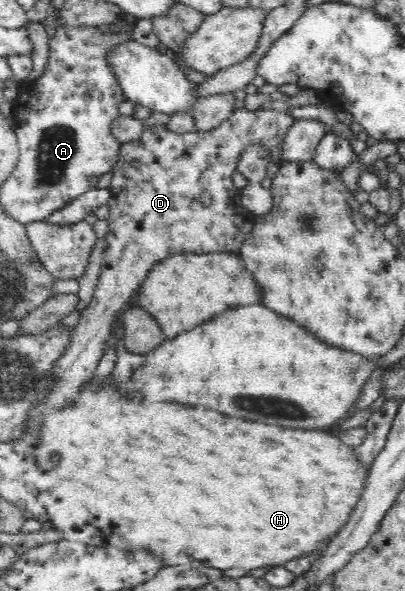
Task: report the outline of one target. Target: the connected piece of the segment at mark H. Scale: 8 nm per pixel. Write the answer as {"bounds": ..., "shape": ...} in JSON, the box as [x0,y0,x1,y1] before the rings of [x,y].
{"bounds":[33,369,367,570],"shape":[[[94,369],[91,372],[91,377],[86,379],[79,389],[69,398],[68,402],[60,405],[60,408],[52,408],[47,413],[43,414],[42,420],[37,426],[37,435],[33,444],[35,472],[37,472],[36,481],[36,499],[46,510],[47,527],[54,529],[62,539],[69,541],[78,541],[84,545],[95,547],[116,547],[133,549],[138,547],[146,547],[156,551],[156,555],[162,555],[169,565],[188,565],[192,567],[212,567],[226,570],[228,568],[244,566],[248,570],[260,568],[264,566],[278,566],[284,564],[288,559],[300,554],[310,554],[310,548],[314,548],[314,544],[318,544],[318,540],[322,536],[326,536],[326,532],[330,532],[330,528],[334,528],[334,524],[344,524],[348,518],[349,512],[353,509],[354,504],[360,498],[362,483],[366,478],[367,472],[359,465],[359,462],[353,457],[351,447],[343,443],[338,437],[329,435],[322,429],[314,428],[292,428],[286,425],[274,426],[274,424],[266,424],[266,422],[258,422],[258,420],[246,420],[240,416],[224,416],[222,412],[214,412],[212,408],[206,408],[202,404],[186,404],[186,402],[172,402],[172,400],[150,400],[146,398],[146,393],[136,389],[130,391],[128,385],[122,385],[114,379],[114,369],[108,372],[108,377],[102,382],[98,382],[98,370]]]}

